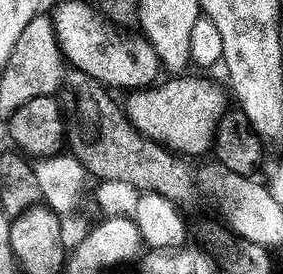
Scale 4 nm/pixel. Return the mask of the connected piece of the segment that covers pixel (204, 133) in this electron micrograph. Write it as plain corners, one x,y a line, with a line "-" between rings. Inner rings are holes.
173,75
168,79
162,80
156,87
134,89
128,94
129,97
123,101
125,114
129,116
129,122
133,124
144,137
150,137
167,149
172,149
178,155
184,155
186,158
194,159
200,153
209,153
214,148
214,137
217,131
217,125
224,117
227,104
227,89
224,84
216,85
213,81
208,81
208,76
197,75
201,77
185,77
189,75

